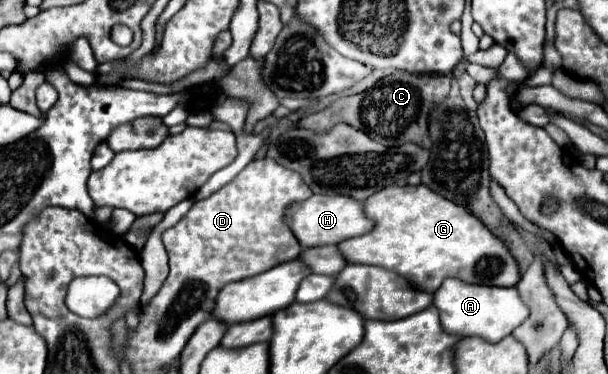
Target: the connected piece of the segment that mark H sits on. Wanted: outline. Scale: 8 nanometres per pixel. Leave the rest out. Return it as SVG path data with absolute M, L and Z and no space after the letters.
M313 195L307 201L295 203L285 213L285 223L301 243L301 247L319 247L319 245L337 245L343 239L367 233L373 223L365 217L363 205L351 197L335 195Z

